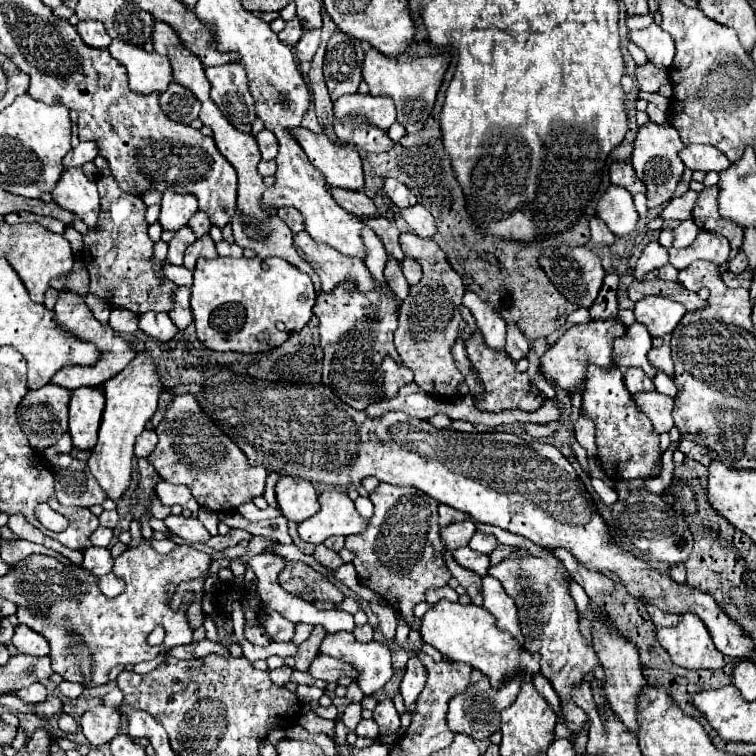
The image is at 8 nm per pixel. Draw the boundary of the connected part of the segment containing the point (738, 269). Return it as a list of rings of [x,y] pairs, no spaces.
[[[739,250],[739,254],[737,254],[737,256],[735,256],[727,266],[729,266],[729,270],[731,270],[733,274],[743,274],[743,272],[749,268],[745,252],[743,252],[743,250]]]

